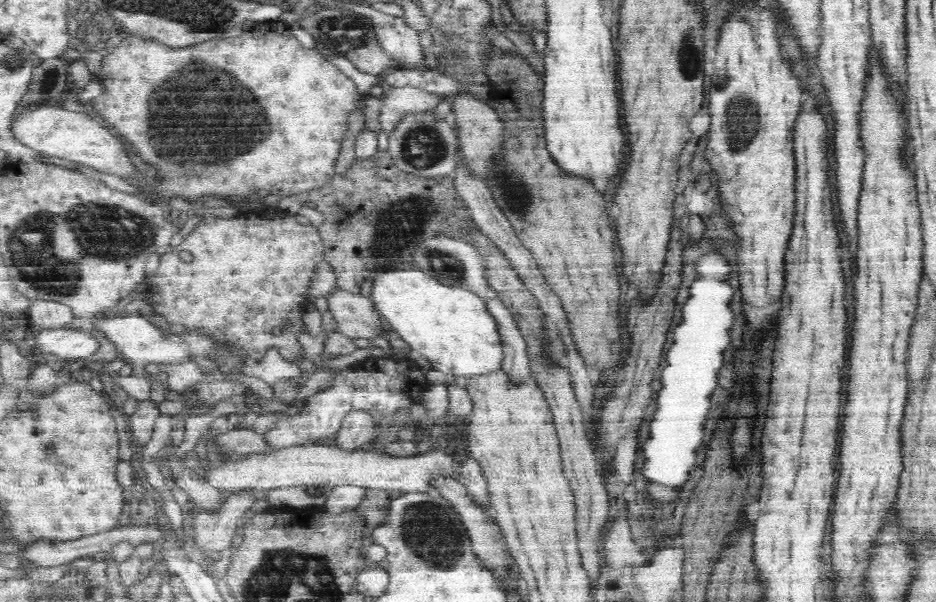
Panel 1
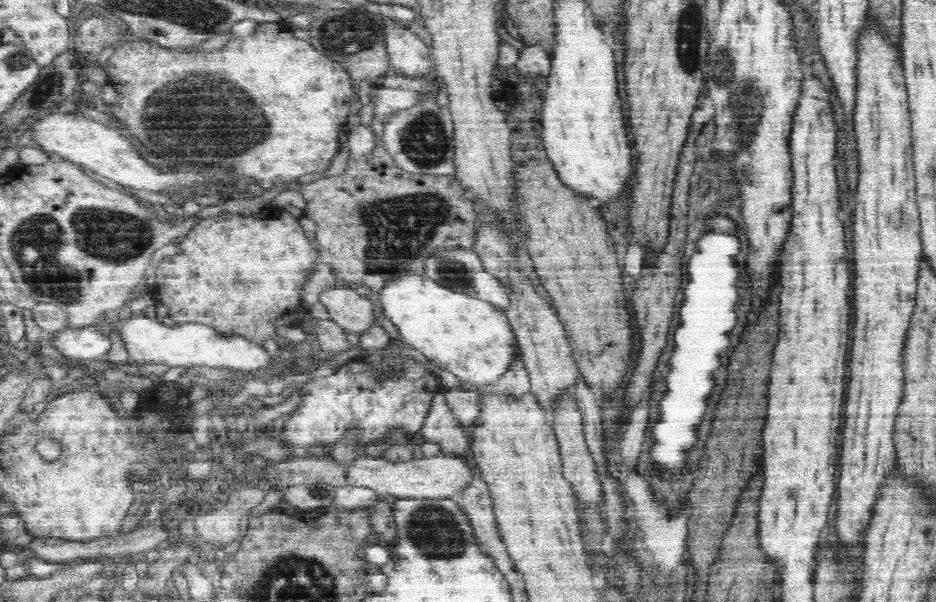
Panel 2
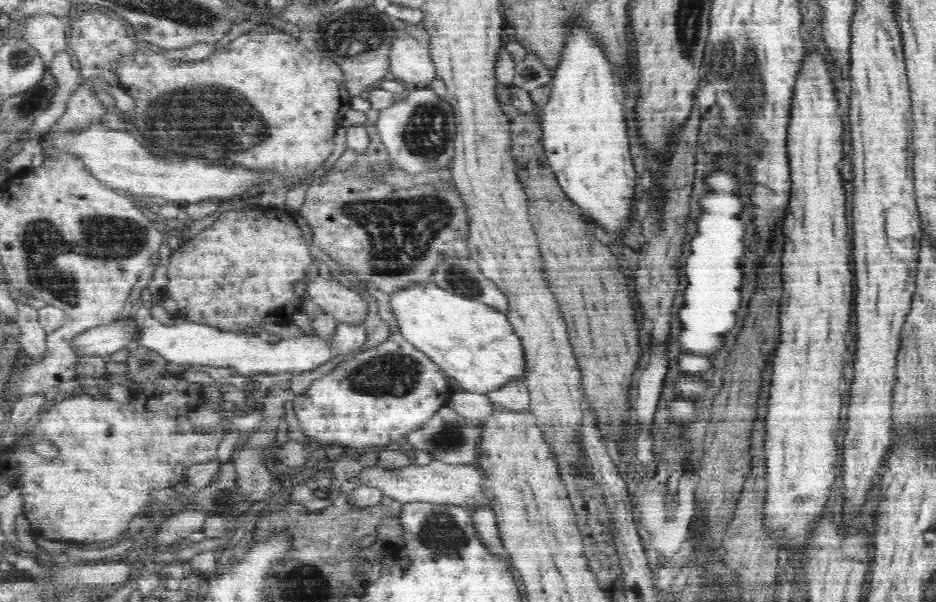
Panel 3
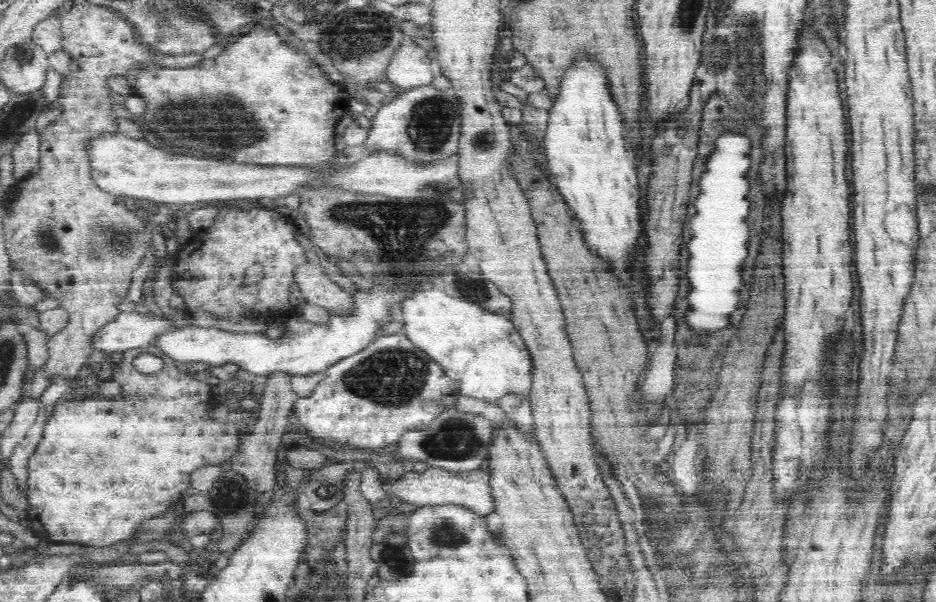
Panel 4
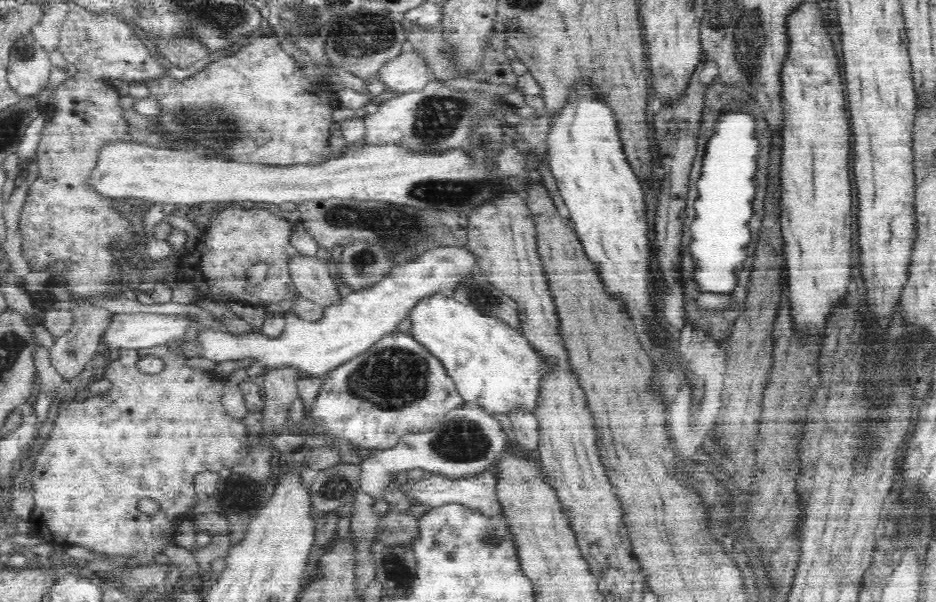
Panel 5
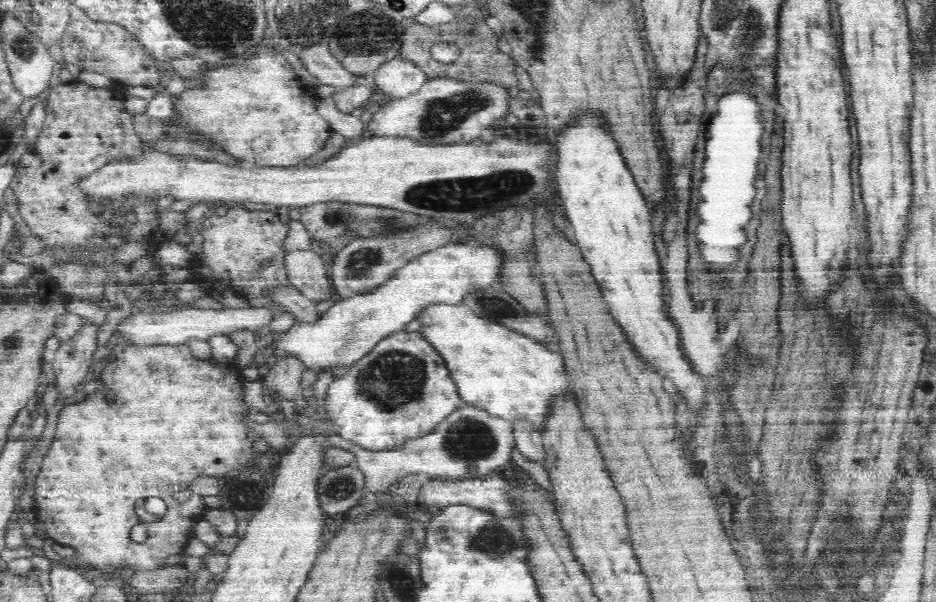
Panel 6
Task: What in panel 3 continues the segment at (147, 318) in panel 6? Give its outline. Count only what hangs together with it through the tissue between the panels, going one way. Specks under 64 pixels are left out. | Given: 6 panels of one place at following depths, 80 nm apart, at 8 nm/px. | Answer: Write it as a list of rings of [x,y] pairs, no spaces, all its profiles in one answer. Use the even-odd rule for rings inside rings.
[[[120,319],[116,324],[102,324],[94,328],[88,328],[74,334],[70,338],[70,351],[76,357],[100,356],[106,357],[118,352],[122,348],[130,348],[134,338],[132,320]]]

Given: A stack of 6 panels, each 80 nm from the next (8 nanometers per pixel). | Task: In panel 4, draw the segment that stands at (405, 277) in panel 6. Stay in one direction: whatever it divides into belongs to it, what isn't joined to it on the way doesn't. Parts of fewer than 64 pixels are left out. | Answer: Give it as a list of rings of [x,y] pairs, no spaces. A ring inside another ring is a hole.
[[[384,285],[369,293],[356,292],[358,311],[351,317],[332,316],[330,324],[316,326],[312,323],[296,319],[286,321],[288,330],[278,340],[270,340],[262,333],[230,332],[216,328],[204,328],[191,323],[179,321],[169,328],[162,328],[152,336],[150,344],[158,347],[164,355],[176,361],[178,365],[184,362],[204,362],[211,366],[236,364],[240,370],[257,375],[304,375],[320,372],[343,358],[352,356],[366,348],[377,334],[379,325],[388,323],[388,308],[397,302],[397,298],[412,290],[394,290]]]

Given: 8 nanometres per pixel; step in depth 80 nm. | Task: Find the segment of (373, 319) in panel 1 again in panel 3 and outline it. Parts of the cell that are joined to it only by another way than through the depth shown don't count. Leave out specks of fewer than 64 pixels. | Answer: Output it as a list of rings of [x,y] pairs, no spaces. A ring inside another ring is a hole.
[[[317,277],[307,284],[307,291],[310,293],[311,300],[324,310],[324,314],[330,315],[339,324],[358,326],[368,318],[368,302],[360,294],[335,280],[329,282]]]

